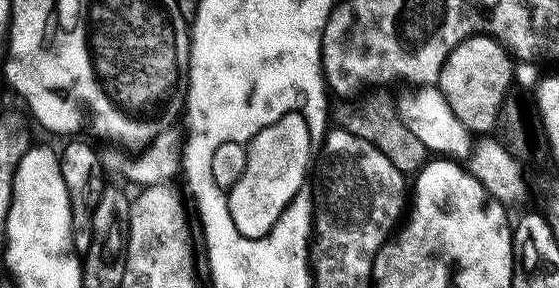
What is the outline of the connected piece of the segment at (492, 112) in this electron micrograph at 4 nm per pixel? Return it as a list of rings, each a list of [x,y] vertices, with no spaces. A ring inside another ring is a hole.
[[[486,35],[467,38],[445,59],[437,88],[445,95],[449,111],[453,111],[453,115],[457,115],[457,119],[461,119],[463,126],[472,134],[490,134],[494,130],[501,103],[513,85],[511,64],[511,54],[495,38]]]

